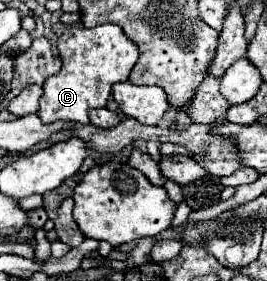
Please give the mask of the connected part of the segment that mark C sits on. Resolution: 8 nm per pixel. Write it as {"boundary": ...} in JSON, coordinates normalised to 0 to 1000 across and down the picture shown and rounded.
{"boundary":[[[378,85],[363,100],[258,93],[213,142],[213,192],[236,235],[161,299],[169,335],[154,349],[146,420],[161,441],[191,441],[213,427],[333,441],[326,391],[393,384],[416,342],[416,306],[483,278],[483,256],[521,206],[521,171],[468,128],[468,114],[438,85]]]}

